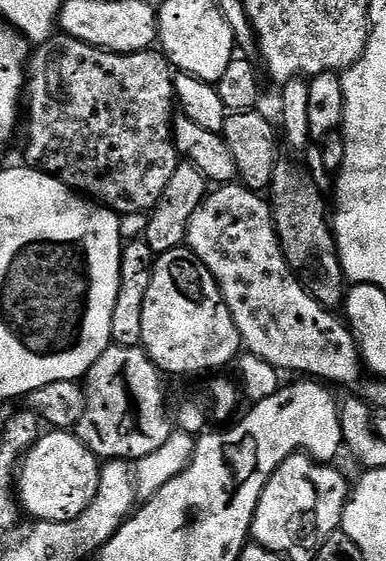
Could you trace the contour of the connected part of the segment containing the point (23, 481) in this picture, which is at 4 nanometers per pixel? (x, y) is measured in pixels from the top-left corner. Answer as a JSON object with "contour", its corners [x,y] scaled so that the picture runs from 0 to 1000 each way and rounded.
{"contour":[[[137,765],[132,770],[106,772],[83,793],[80,802],[62,811],[57,829],[47,838],[47,893],[65,911],[85,918],[85,925],[109,930],[168,930],[202,922],[244,891],[259,868],[262,825],[246,809],[197,779],[194,772],[174,766]]]}

